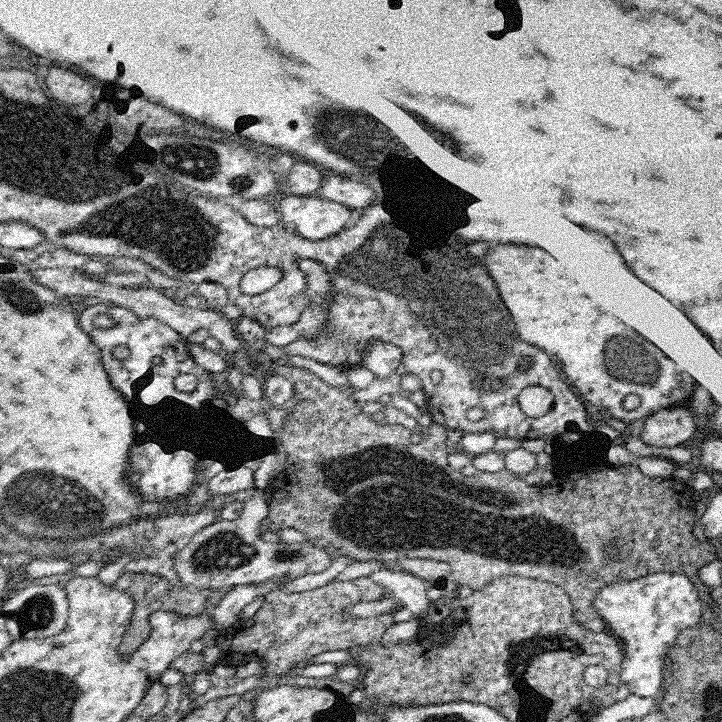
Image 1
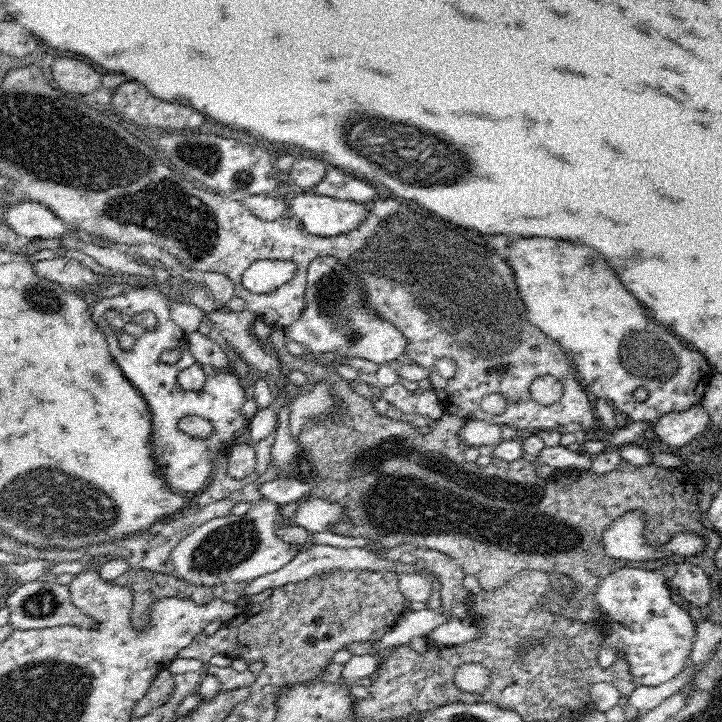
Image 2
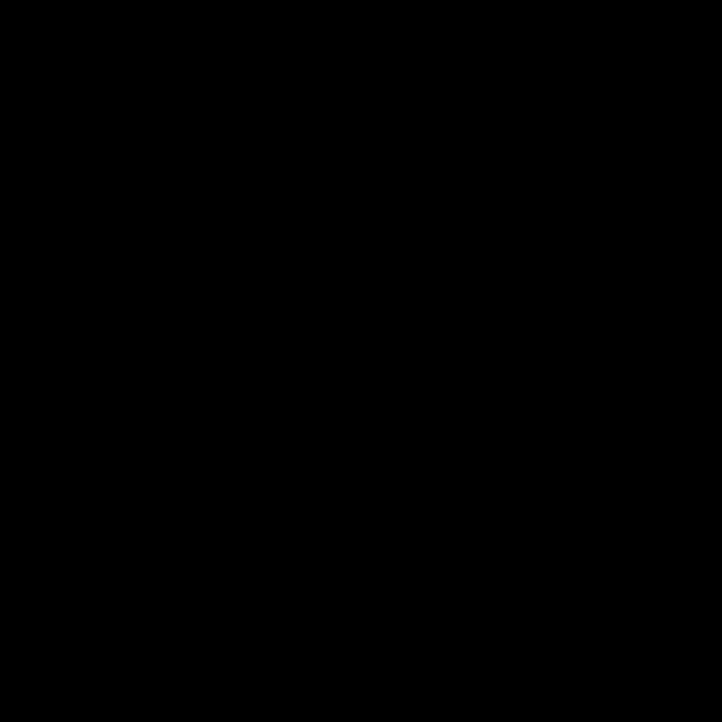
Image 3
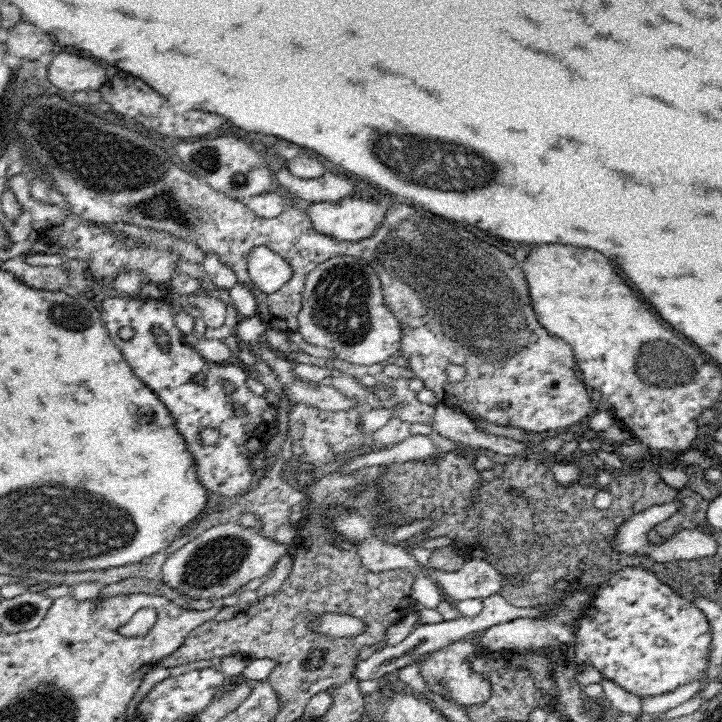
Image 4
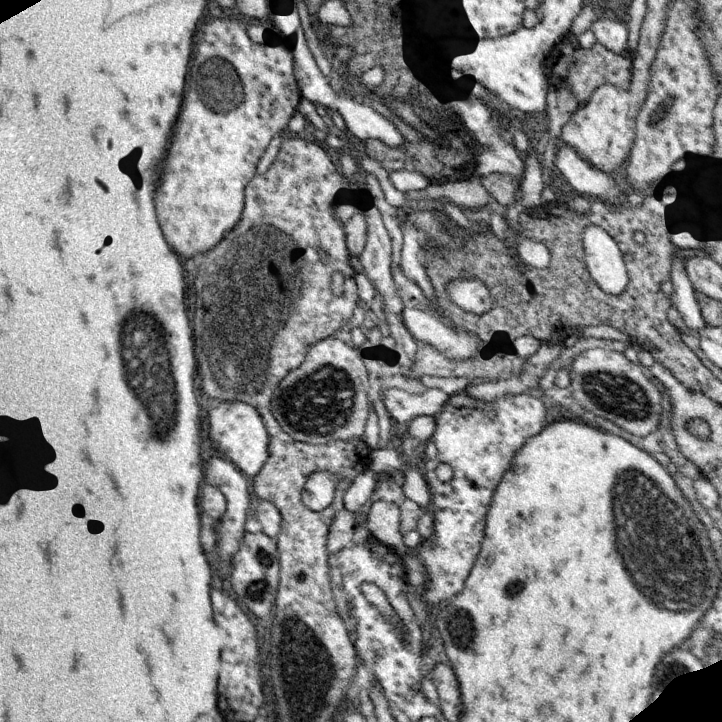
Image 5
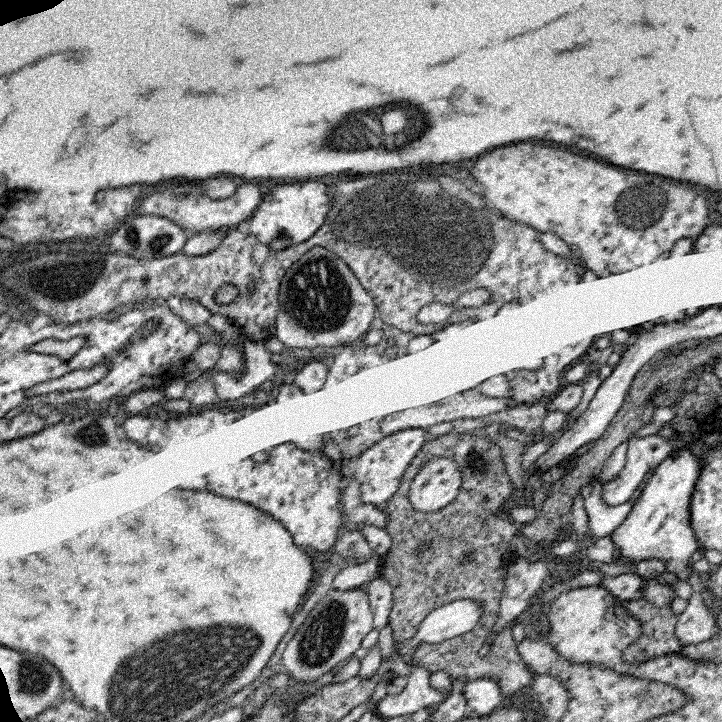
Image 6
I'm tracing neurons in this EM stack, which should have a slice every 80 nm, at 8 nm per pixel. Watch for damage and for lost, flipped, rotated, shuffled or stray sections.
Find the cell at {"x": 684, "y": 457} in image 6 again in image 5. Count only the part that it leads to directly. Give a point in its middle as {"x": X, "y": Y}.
{"x": 511, "y": 66}

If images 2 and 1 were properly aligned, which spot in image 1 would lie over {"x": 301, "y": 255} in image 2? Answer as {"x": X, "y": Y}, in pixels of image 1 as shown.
{"x": 297, "y": 260}

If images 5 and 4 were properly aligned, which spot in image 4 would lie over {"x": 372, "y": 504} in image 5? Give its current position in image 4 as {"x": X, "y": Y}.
{"x": 230, "y": 302}

